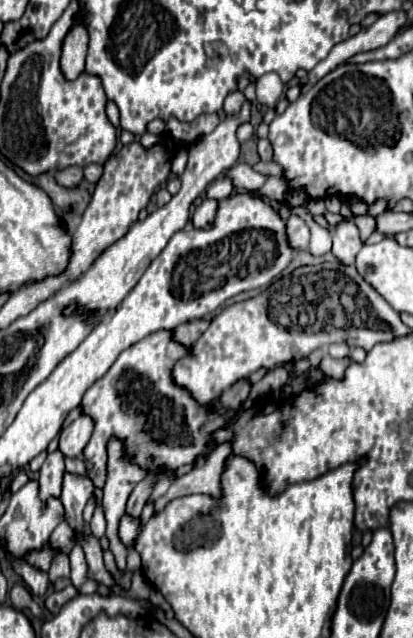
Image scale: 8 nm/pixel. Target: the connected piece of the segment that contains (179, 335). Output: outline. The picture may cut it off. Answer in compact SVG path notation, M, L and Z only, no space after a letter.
M200 319L200 321L192 321L192 323L182 323L180 327L176 327L172 331L172 339L180 345L190 347L192 343L196 343L196 339L208 329L208 321Z

